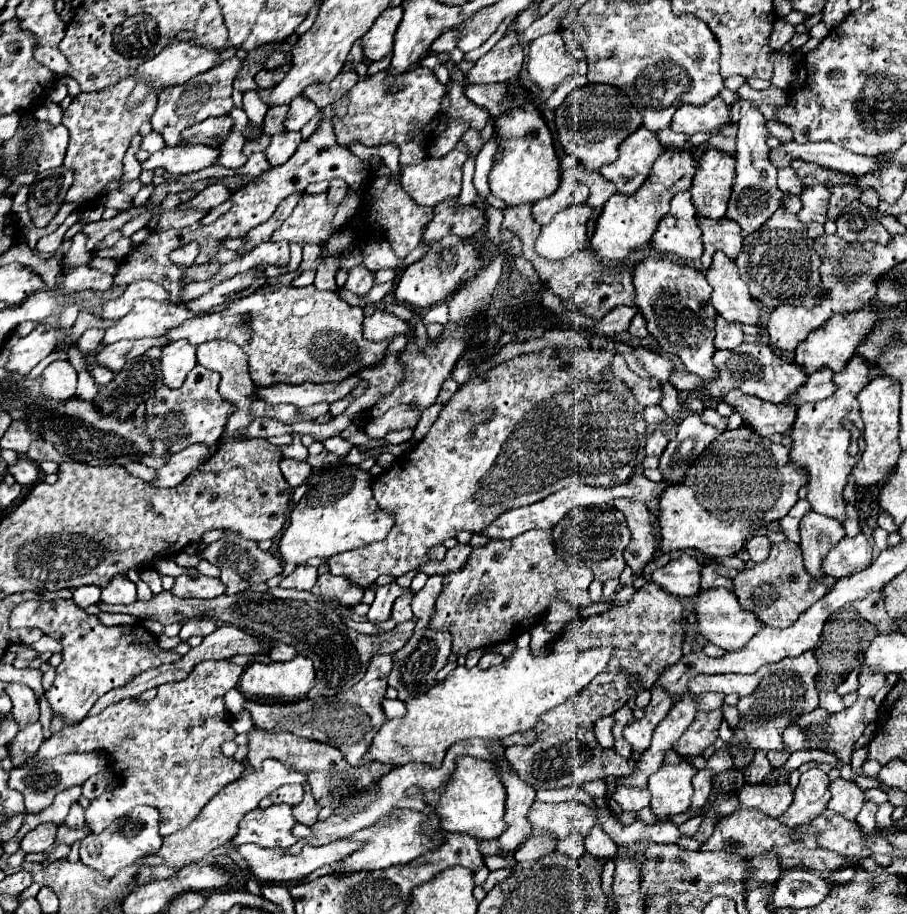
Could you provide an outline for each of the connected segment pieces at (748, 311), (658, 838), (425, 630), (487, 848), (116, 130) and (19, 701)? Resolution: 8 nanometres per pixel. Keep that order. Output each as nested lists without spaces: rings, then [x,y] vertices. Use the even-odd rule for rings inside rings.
[[[716,251],[706,279],[712,285],[712,305],[726,321],[758,325],[760,309],[750,297],[746,283],[738,275],[738,267],[724,253]]]
[[[534,801],[530,811],[528,811],[528,821],[532,825],[532,833],[530,837],[536,835],[552,835],[556,841],[566,839],[570,835],[582,835],[586,837],[592,827],[598,823],[608,837],[616,843],[616,845],[632,845],[638,841],[652,841],[652,843],[676,843],[680,837],[680,831],[674,823],[668,821],[656,821],[654,825],[646,825],[642,821],[634,821],[630,825],[624,825],[618,821],[618,817],[608,809],[608,807],[588,807],[580,801],[564,801],[564,803],[540,803]]]
[[[432,575],[426,585],[414,593],[412,599],[412,611],[416,617],[414,633],[408,639],[408,643],[394,653],[394,667],[388,677],[388,685],[398,691],[398,699],[406,701],[418,693],[428,691],[432,685],[436,685],[436,673],[448,663],[450,647],[452,647],[452,637],[448,631],[436,631],[430,629],[430,619],[434,615],[434,603],[442,591],[442,575]]]
[[[498,839],[492,841],[480,841],[480,853],[482,857],[490,857],[490,855],[502,855],[502,857],[514,857],[514,853],[504,853],[504,849],[500,849]]]
[[[128,77],[116,85],[108,85],[104,91],[80,93],[74,97],[70,107],[64,111],[62,125],[70,133],[70,145],[64,157],[64,167],[72,169],[74,183],[66,193],[64,203],[74,203],[76,211],[86,209],[94,201],[100,201],[104,187],[122,175],[122,157],[130,145],[132,135],[138,133],[144,121],[150,121],[156,109],[156,93],[148,93],[136,109],[126,109],[128,93],[136,87],[136,79]]]
[[[10,683],[8,685],[8,695],[14,703],[12,715],[16,717],[16,723],[20,729],[24,729],[30,723],[36,723],[40,719],[40,709],[38,709],[38,699],[34,691],[28,685],[20,683]]]

